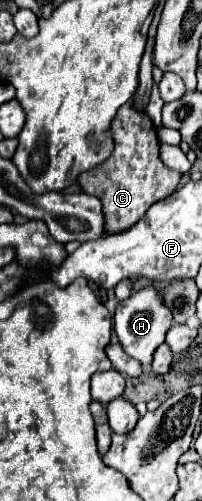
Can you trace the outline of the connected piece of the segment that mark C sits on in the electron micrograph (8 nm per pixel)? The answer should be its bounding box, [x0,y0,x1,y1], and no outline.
[78,102,182,234]

